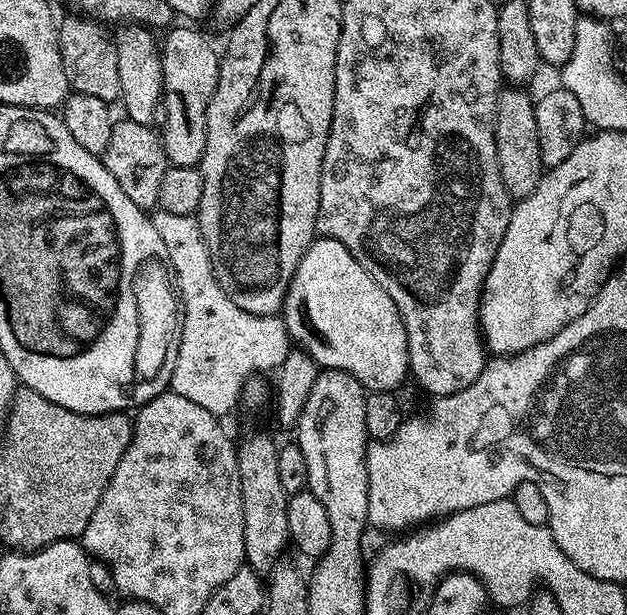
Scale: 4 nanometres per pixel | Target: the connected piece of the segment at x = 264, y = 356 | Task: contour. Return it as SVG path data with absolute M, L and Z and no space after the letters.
M158 211L153 214L152 220L156 231L160 231L160 239L164 239L164 247L168 247L168 259L178 276L176 288L182 294L182 338L180 339L180 351L176 355L176 367L172 371L172 379L168 386L169 392L175 393L176 395L184 395L184 399L188 399L191 403L197 403L198 406L204 407L204 411L208 411L213 417L219 419L225 418L225 413L232 412L236 407L239 408L242 399L242 389L251 377L265 374L267 372L265 369L271 369L271 371L277 370L284 363L285 357L288 356L292 348L290 333L286 330L286 322L278 315L269 317L268 315L249 313L240 306L237 306L233 299L226 294L224 287L220 285L214 274L214 264L210 262L210 251L202 238L202 231L194 217L189 217L188 215L172 215L171 213Z

